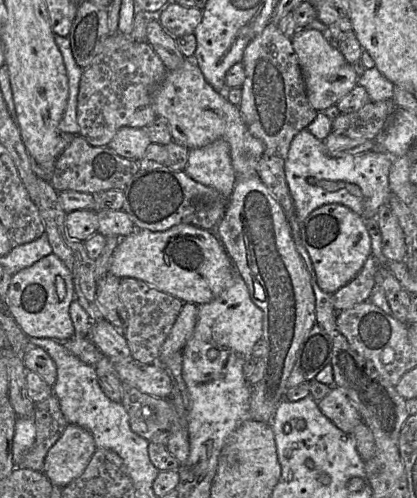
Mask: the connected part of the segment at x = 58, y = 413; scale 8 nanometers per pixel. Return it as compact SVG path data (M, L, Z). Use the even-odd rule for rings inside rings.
M53 394L35 404L33 417L36 428L35 442L18 468L42 472L48 450L61 437L68 422L62 413L58 398Z

